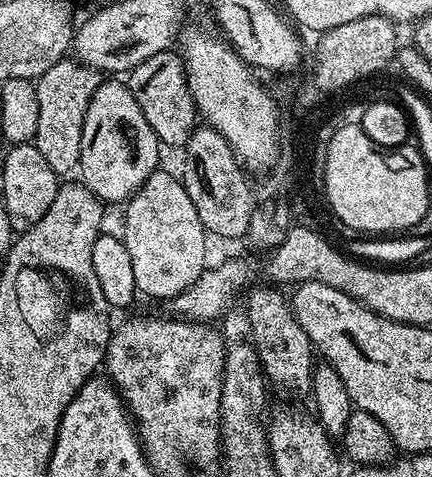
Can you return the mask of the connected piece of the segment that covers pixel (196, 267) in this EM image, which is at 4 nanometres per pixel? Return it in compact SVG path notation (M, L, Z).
M166 169L154 171L125 204L121 238L133 261L133 281L140 296L170 301L189 289L208 266L209 236L197 217L193 201L178 178Z

